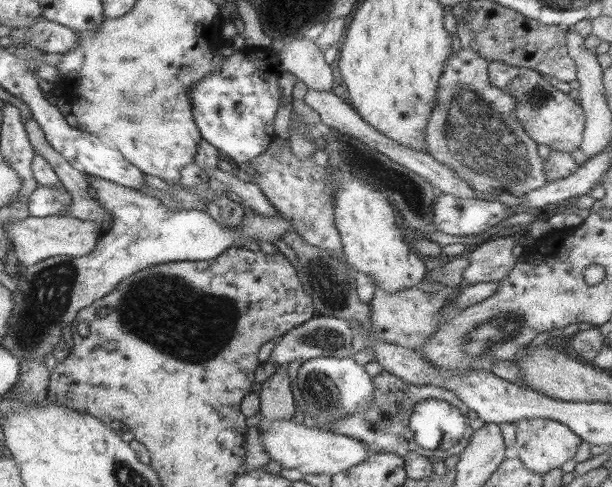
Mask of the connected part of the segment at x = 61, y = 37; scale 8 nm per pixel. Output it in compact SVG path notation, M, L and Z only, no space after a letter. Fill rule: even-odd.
M41 17L29 28L27 41L45 54L62 54L79 45L79 36L75 30Z

